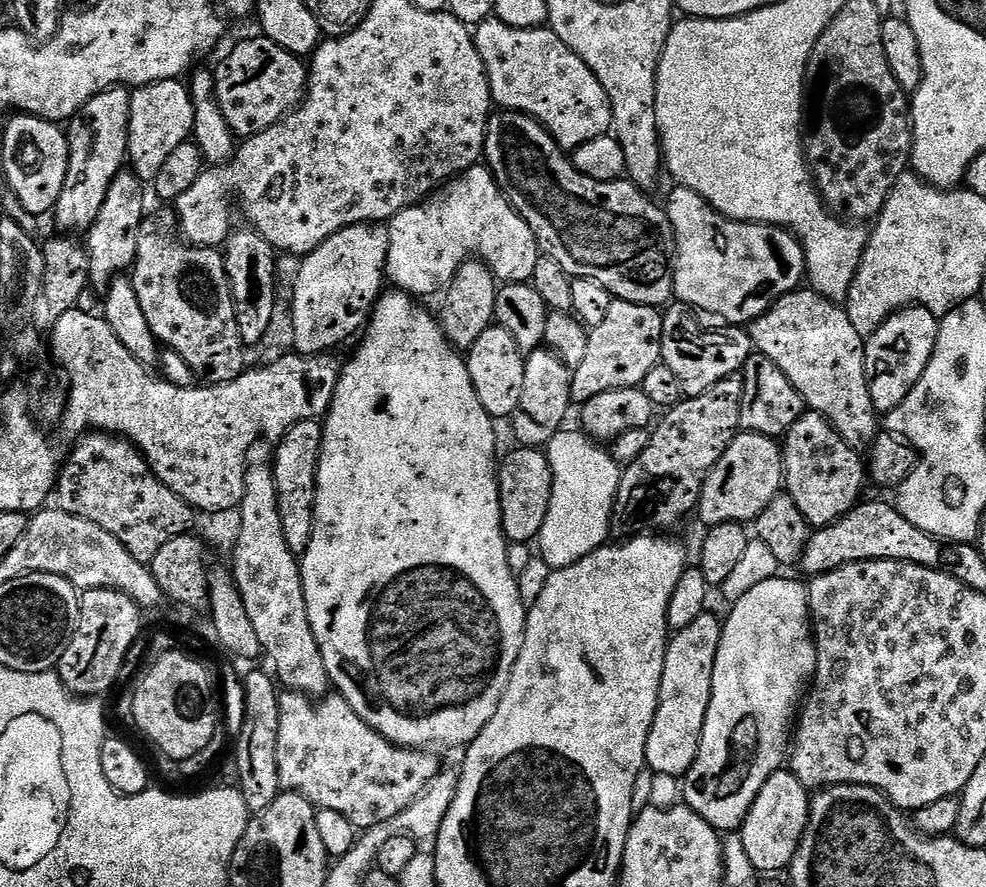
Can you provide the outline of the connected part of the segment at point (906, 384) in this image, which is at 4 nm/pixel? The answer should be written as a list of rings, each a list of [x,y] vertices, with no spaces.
[[[913,306],[904,308],[900,312],[895,312],[886,323],[878,326],[878,330],[873,336],[867,337],[864,345],[866,382],[870,390],[870,402],[874,402],[877,413],[887,414],[893,412],[904,401],[906,394],[910,394],[910,390],[914,390],[918,378],[922,378],[922,374],[934,354],[937,327],[937,316],[930,314],[930,310]]]

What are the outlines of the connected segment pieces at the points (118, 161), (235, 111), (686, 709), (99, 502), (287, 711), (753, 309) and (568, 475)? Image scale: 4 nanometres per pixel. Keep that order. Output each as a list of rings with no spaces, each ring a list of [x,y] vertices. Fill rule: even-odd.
[[[117,86],[100,92],[90,102],[77,110],[66,124],[68,138],[68,169],[62,194],[54,209],[56,224],[61,233],[84,234],[98,218],[102,202],[110,190],[110,182],[125,167],[128,159],[128,123],[132,92],[127,87]]]
[[[256,34],[256,37],[254,37],[253,40],[244,40],[241,44],[234,45],[232,53],[230,53],[229,56],[221,62],[220,69],[215,69],[214,75],[216,78],[216,101],[222,110],[222,114],[224,115],[233,136],[237,138],[257,136],[262,130],[266,130],[270,126],[274,126],[281,118],[283,118],[283,116],[287,116],[288,113],[291,112],[301,100],[303,100],[304,93],[308,87],[308,68],[306,67],[305,61],[299,56],[295,56],[286,50],[282,50],[282,46],[278,46],[274,42],[270,42],[262,34]]]
[[[706,610],[701,616],[694,618],[694,622],[686,626],[686,630],[675,633],[669,639],[662,670],[660,697],[644,755],[647,767],[657,777],[683,777],[698,754],[702,726],[706,722],[706,710],[710,706],[714,658],[718,654],[721,627],[721,617],[711,616],[711,611]]]
[[[89,431],[81,435],[66,463],[61,467],[54,489],[54,500],[60,511],[74,514],[78,518],[86,518],[86,522],[94,522],[94,526],[102,526],[102,530],[114,534],[140,564],[151,565],[154,554],[166,546],[174,538],[185,535],[192,524],[194,509],[187,504],[170,486],[161,482],[150,470],[143,456],[136,451],[136,445],[122,436],[114,436],[110,432]]]
[[[284,690],[280,692],[280,705],[278,706],[278,782],[281,789],[286,792],[297,792],[302,794],[316,809],[325,808],[326,810],[335,810],[337,814],[342,814],[345,818],[350,818],[358,830],[365,830],[370,827],[378,826],[379,823],[388,822],[418,799],[431,780],[442,771],[442,765],[435,751],[432,750],[409,750],[400,747],[399,744],[392,744],[382,734],[378,734],[358,714],[354,714],[354,706],[346,702],[344,697],[339,694],[328,694],[320,699],[313,699],[307,696],[305,692],[294,692]]]
[[[679,186],[673,189],[668,196],[666,211],[674,241],[672,290],[679,303],[687,304],[700,314],[709,312],[712,316],[721,316],[724,319],[721,321],[729,325],[748,326],[766,314],[775,300],[801,287],[806,276],[804,248],[788,229],[776,228],[773,224],[747,224],[741,220],[731,220],[714,210],[706,198],[694,194],[694,190]]]
[[[568,431],[554,434],[546,446],[552,471],[552,489],[550,510],[546,510],[546,522],[542,522],[538,537],[538,556],[553,570],[570,566],[605,547],[622,475],[621,465],[607,447],[601,446],[583,431]]]

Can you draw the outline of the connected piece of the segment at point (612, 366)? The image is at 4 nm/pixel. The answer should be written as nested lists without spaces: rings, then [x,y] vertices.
[[[613,299],[605,320],[589,331],[582,363],[571,369],[573,405],[582,406],[598,394],[610,394],[610,390],[640,388],[646,374],[661,363],[663,325],[664,312],[660,308]]]

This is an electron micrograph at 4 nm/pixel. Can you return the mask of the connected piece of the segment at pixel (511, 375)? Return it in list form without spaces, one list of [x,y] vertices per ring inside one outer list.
[[[493,326],[478,338],[478,342],[474,342],[472,348],[467,349],[466,359],[470,382],[474,382],[474,391],[478,394],[486,414],[490,414],[497,422],[507,421],[518,410],[518,402],[522,402],[522,381],[526,378],[526,356],[520,351],[518,342],[514,342],[510,330]]]

